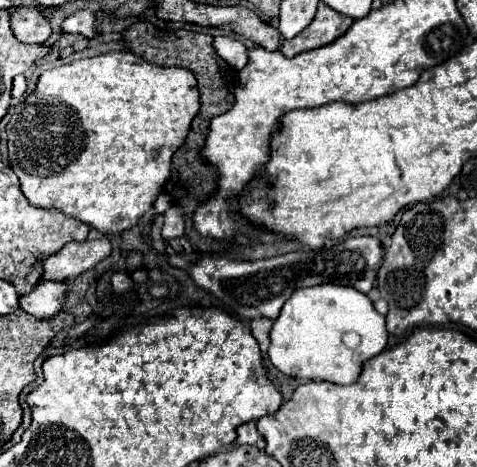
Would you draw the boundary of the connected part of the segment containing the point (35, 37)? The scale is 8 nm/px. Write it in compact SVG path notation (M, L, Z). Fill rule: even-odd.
M33 6L15 8L11 14L11 28L17 40L25 44L43 44L53 32L49 18Z

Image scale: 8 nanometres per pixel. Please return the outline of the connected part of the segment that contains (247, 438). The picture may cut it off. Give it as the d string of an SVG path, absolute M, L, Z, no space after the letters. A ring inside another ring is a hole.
M247 422L247 424L243 424L243 426L237 428L237 444L255 444L261 450L265 448L263 436L259 434L257 426L251 424L251 422Z

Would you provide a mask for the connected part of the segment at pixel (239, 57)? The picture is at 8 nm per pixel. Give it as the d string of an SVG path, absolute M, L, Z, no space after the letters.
M217 36L213 40L213 48L235 70L241 70L247 64L247 48L239 40L235 40L235 38Z

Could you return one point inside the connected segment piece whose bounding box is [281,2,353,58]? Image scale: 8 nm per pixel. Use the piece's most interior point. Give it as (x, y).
(328, 25)

